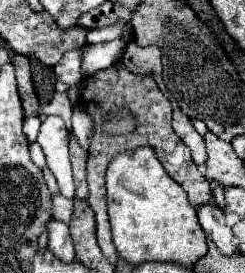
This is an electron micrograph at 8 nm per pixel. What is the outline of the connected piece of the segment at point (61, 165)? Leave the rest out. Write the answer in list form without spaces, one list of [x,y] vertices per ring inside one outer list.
[[[45,117],[41,123],[37,143],[41,145],[41,149],[47,157],[47,167],[57,177],[61,195],[73,199],[75,197],[75,185],[73,185],[71,161],[69,161],[67,127],[65,127],[63,119],[61,117]]]

